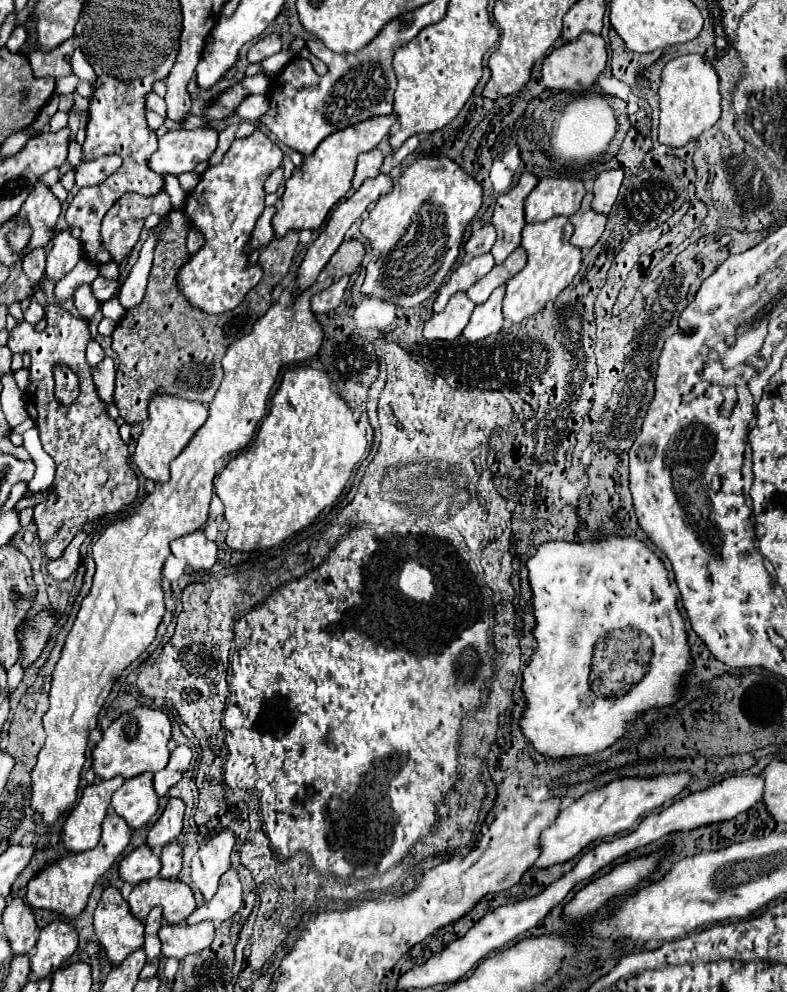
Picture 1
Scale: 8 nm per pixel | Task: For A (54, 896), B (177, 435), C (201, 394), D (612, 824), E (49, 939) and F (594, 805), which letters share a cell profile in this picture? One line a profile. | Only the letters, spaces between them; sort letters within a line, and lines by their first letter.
A
B
C
D F
E

